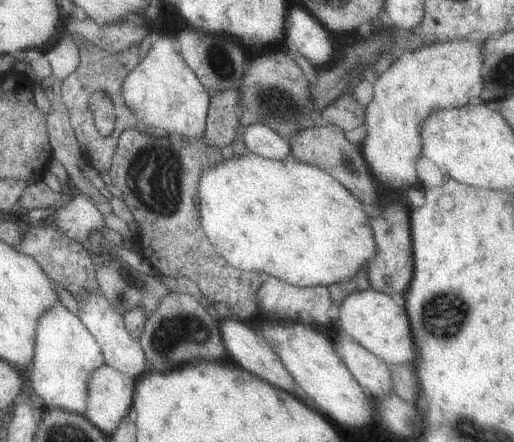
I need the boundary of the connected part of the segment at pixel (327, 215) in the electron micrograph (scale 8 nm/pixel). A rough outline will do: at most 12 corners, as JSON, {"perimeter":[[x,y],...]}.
{"perimeter":[[249,153],[205,169],[205,231],[245,273],[351,281],[377,255],[333,175]]}

